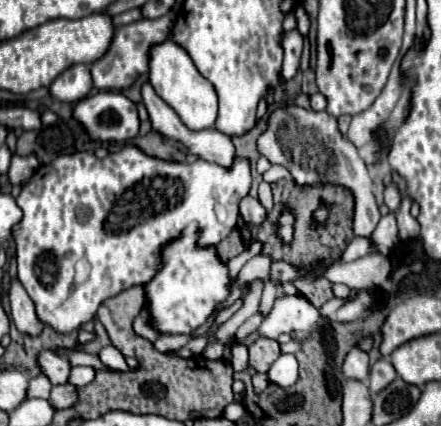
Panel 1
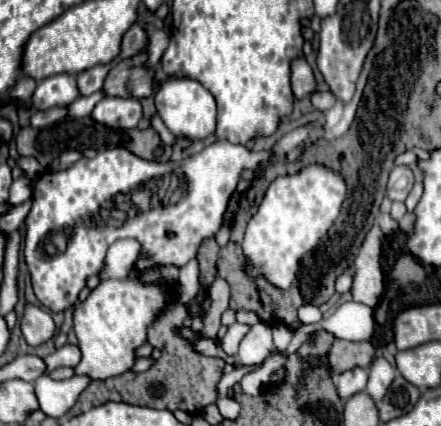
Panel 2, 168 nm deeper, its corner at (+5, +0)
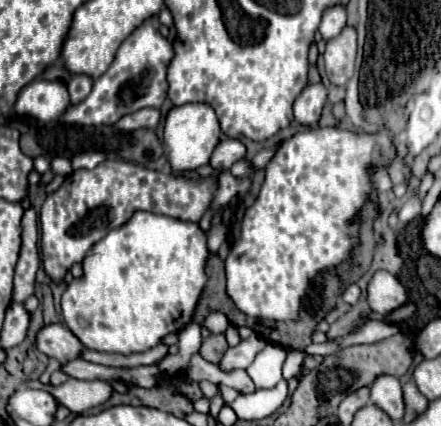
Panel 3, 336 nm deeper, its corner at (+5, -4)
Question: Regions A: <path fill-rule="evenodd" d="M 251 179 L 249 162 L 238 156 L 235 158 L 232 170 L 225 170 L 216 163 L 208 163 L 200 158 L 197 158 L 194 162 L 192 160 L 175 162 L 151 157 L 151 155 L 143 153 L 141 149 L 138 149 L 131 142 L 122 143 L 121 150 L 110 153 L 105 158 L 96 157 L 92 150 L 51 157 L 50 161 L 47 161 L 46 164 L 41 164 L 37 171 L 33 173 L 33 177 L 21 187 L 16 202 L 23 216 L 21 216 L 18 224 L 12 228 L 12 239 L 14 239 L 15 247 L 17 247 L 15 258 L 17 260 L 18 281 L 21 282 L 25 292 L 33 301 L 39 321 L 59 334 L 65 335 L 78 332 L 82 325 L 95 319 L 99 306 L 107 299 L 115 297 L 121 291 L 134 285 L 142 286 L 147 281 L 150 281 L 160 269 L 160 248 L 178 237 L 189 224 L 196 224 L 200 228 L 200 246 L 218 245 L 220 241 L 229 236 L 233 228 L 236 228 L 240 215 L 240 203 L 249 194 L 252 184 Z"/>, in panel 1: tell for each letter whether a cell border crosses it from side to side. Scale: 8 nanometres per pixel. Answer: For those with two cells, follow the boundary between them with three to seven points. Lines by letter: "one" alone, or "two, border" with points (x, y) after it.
A: one

